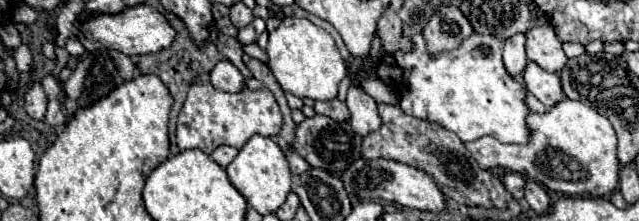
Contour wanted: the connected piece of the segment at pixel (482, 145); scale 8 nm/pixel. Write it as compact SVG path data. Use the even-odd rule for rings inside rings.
M563 98L545 114L529 112L527 128L527 144L503 144L493 136L483 136L475 142L469 142L467 150L471 156L475 156L481 168L489 170L501 166L565 196L609 196L617 188L617 136L605 116L585 106L583 102ZM571 158L575 158L579 164L571 164Z

